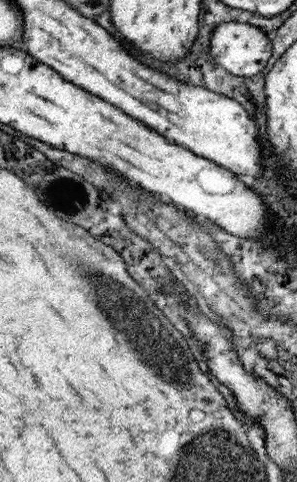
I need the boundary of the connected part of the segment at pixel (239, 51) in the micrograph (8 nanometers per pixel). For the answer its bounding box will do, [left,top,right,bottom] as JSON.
[210,20,273,76]

